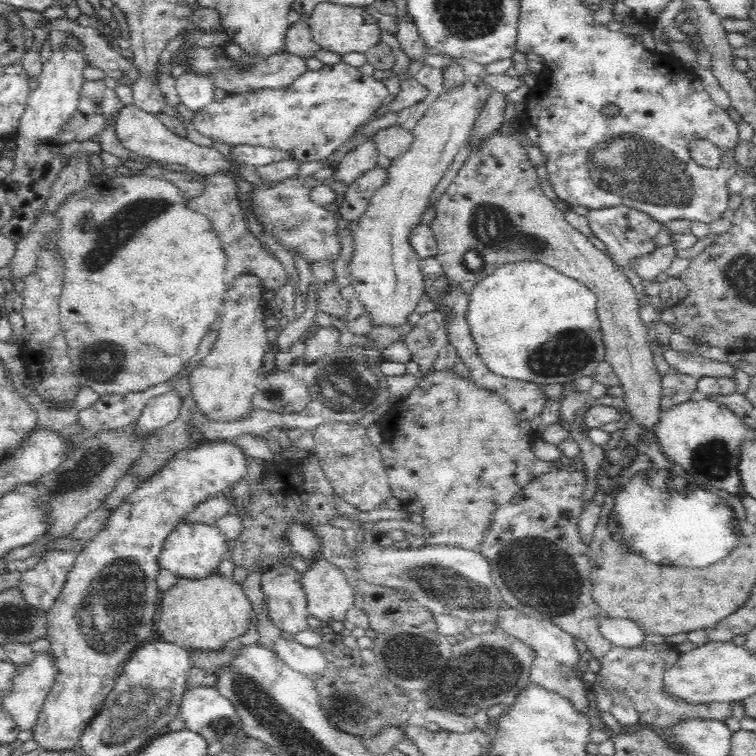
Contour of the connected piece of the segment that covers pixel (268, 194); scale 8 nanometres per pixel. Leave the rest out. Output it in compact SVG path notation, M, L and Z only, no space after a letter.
M309 178L292 179L273 187L255 186L253 190L253 209L264 227L274 230L274 234L291 253L300 253L309 264L323 259L337 259L341 250L336 237L336 221L339 213L325 210L310 198L310 187L321 184L322 182Z

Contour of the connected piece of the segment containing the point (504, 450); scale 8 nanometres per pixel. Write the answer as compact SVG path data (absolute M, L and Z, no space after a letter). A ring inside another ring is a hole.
M432 367L426 374L422 374L422 377L417 379L417 385L411 390L408 397L387 406L386 412L380 417L378 426L381 429L382 442L377 447L381 454L382 466L386 469L393 496L405 503L409 503L412 500L418 500L418 502L422 503L424 508L424 522L422 525L425 527L423 537L428 545L448 545L466 549L477 549L480 542L482 542L488 524L490 524L492 512L498 506L510 502L510 498L514 498L514 495L518 494L520 486L532 482L534 478L538 478L540 474L544 474L544 472L553 468L551 461L540 460L532 452L529 435L536 436L539 431L532 428L531 419L522 418L521 414L517 410L514 410L514 407L495 390L480 386L479 382L476 382L474 378L464 378L464 376L456 374L450 368L436 370L436 368Z

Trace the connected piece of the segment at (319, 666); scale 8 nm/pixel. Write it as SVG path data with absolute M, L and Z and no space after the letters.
M278 638L273 643L272 650L278 655L278 659L308 677L316 678L327 666L327 661L318 648L302 646L296 640Z

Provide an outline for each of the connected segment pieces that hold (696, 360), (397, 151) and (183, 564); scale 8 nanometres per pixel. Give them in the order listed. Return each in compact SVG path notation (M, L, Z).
M666 347L664 354L672 368L676 368L676 370L680 370L686 375L692 375L697 379L708 376L733 376L734 367L728 363L716 360L710 361L710 359L702 359L702 357L686 357L686 355L668 347Z
M396 124L374 134L372 142L381 155L390 160L399 158L413 144L413 132Z
M184 521L165 540L159 556L159 565L161 568L171 570L178 580L182 578L204 578L204 576L210 576L214 570L217 570L227 546L228 542L215 524Z

